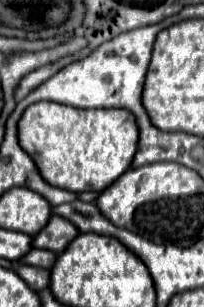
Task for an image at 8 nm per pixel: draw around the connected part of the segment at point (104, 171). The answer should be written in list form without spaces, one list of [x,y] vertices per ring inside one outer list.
[[[35,102],[23,112],[23,118],[17,124],[17,138],[19,146],[33,158],[41,178],[47,184],[79,194],[85,190],[105,190],[117,180],[119,174],[123,174],[131,166],[131,160],[137,152],[139,132],[135,116],[127,110],[81,110],[57,102]]]

